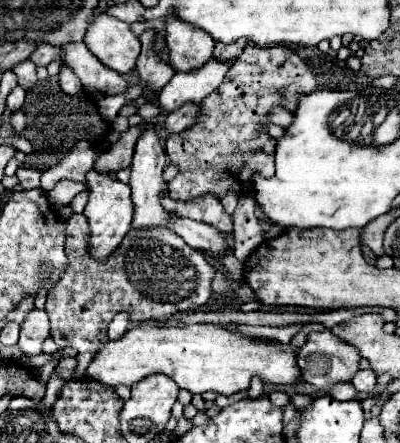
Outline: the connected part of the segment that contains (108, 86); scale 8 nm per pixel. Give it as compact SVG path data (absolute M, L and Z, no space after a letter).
M83 42L61 44L61 60L79 76L85 88L101 90L107 96L127 90L127 82L121 78L121 74L103 66Z

